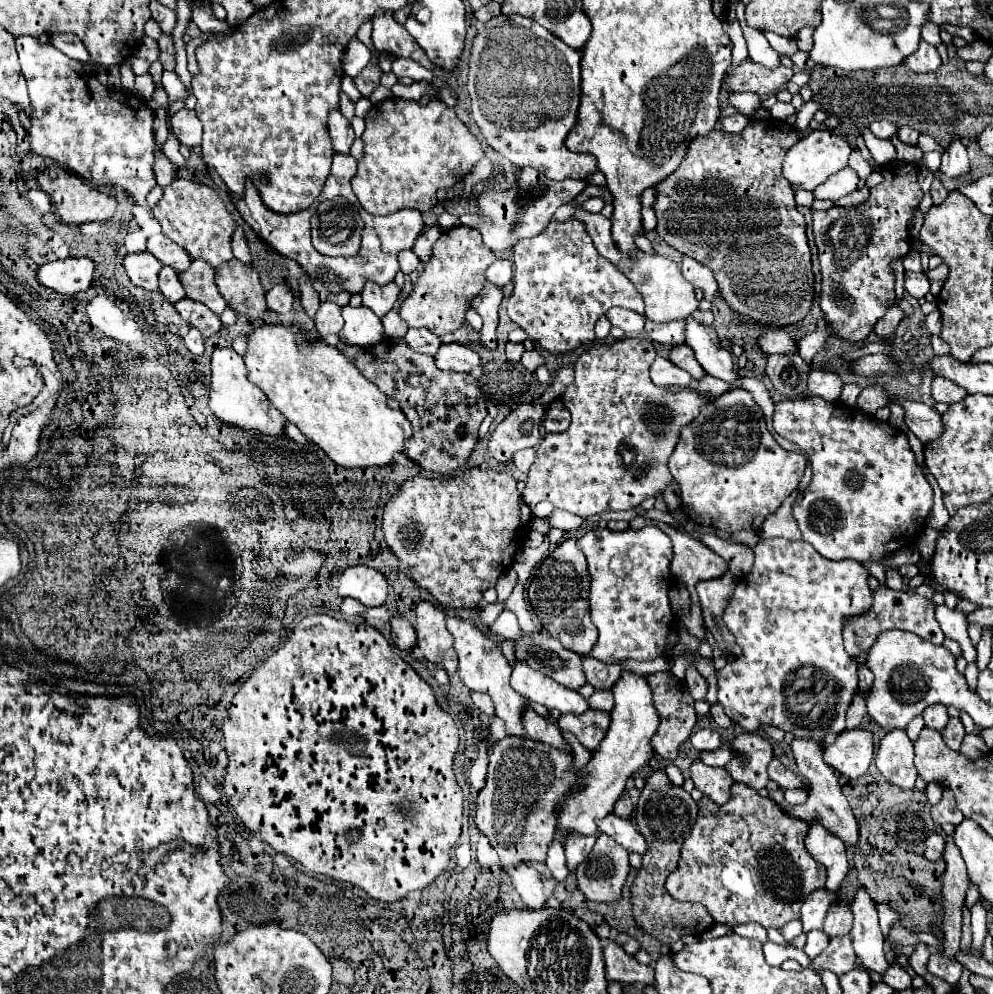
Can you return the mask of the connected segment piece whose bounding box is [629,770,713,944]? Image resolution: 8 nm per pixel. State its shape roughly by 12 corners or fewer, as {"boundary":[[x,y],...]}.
{"boundary":[[663,770],[635,820],[647,842],[629,886],[633,918],[673,944],[713,926],[701,904],[663,888],[691,836],[697,802]]}

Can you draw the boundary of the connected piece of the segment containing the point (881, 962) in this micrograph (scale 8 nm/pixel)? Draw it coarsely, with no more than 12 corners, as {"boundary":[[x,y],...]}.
{"boundary":[[853,898],[853,950],[865,970],[889,970],[873,898]]}

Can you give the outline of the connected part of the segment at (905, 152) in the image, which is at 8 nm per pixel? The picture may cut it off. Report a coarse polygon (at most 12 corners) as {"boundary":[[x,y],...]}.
{"boundary":[[897,136],[891,142],[897,148],[899,160],[917,164],[923,160],[919,146],[907,146]]}

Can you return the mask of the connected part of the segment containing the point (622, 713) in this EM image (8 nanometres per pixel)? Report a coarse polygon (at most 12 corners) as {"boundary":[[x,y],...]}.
{"boundary":[[645,678],[613,686],[611,726],[585,766],[585,792],[557,820],[595,834],[625,780],[651,758],[659,716]]}

